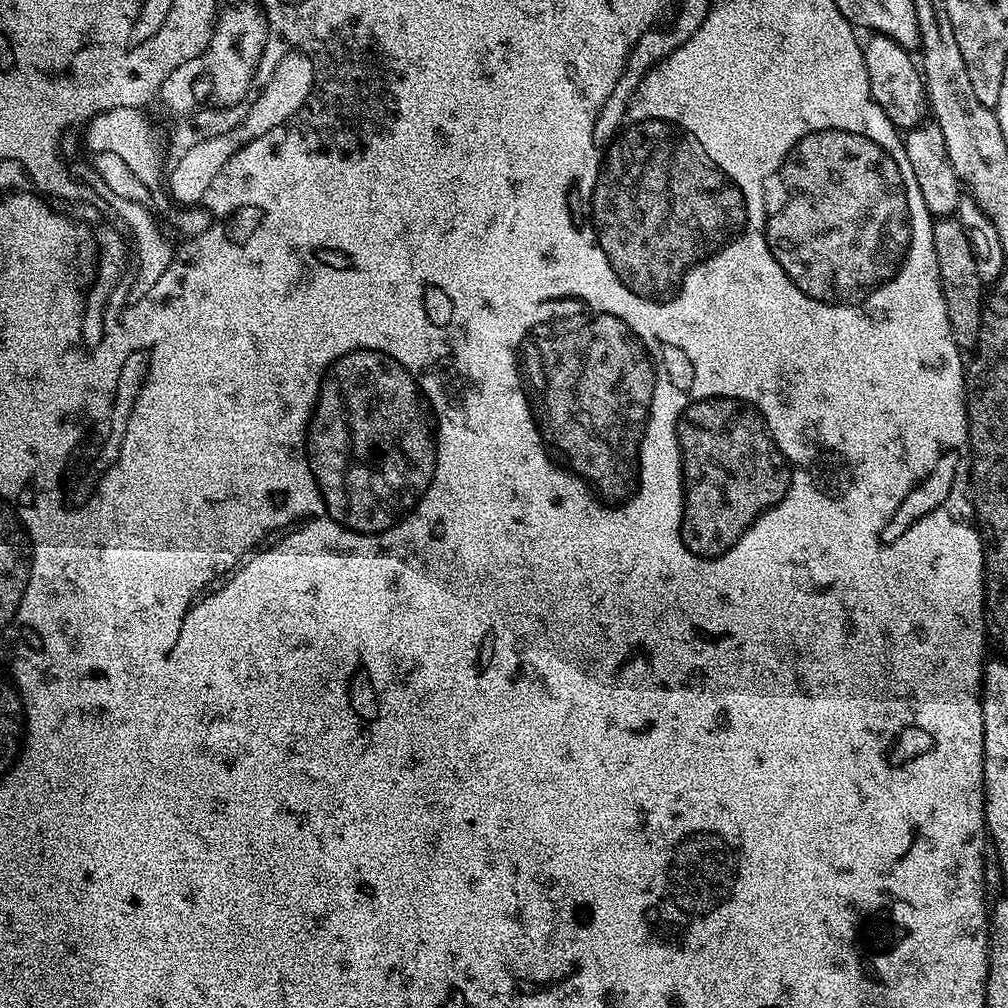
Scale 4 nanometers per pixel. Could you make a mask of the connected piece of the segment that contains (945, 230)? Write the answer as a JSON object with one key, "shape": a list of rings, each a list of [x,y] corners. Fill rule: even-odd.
{"shape":[[[955,218],[933,219],[932,233],[934,234],[934,254],[938,258],[940,285],[942,294],[946,298],[946,314],[950,318],[950,330],[954,334],[954,342],[961,350],[975,349],[976,343],[980,341],[986,285],[982,282],[982,278],[978,278],[978,269],[974,266],[974,250],[970,250],[970,241],[967,240],[959,220]]]}

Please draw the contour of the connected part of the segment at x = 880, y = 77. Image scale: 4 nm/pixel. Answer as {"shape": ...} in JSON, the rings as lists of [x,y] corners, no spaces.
{"shape":[[[873,35],[864,48],[866,74],[870,78],[870,94],[898,130],[916,127],[929,115],[928,93],[924,91],[924,77],[913,53],[890,37]]]}

